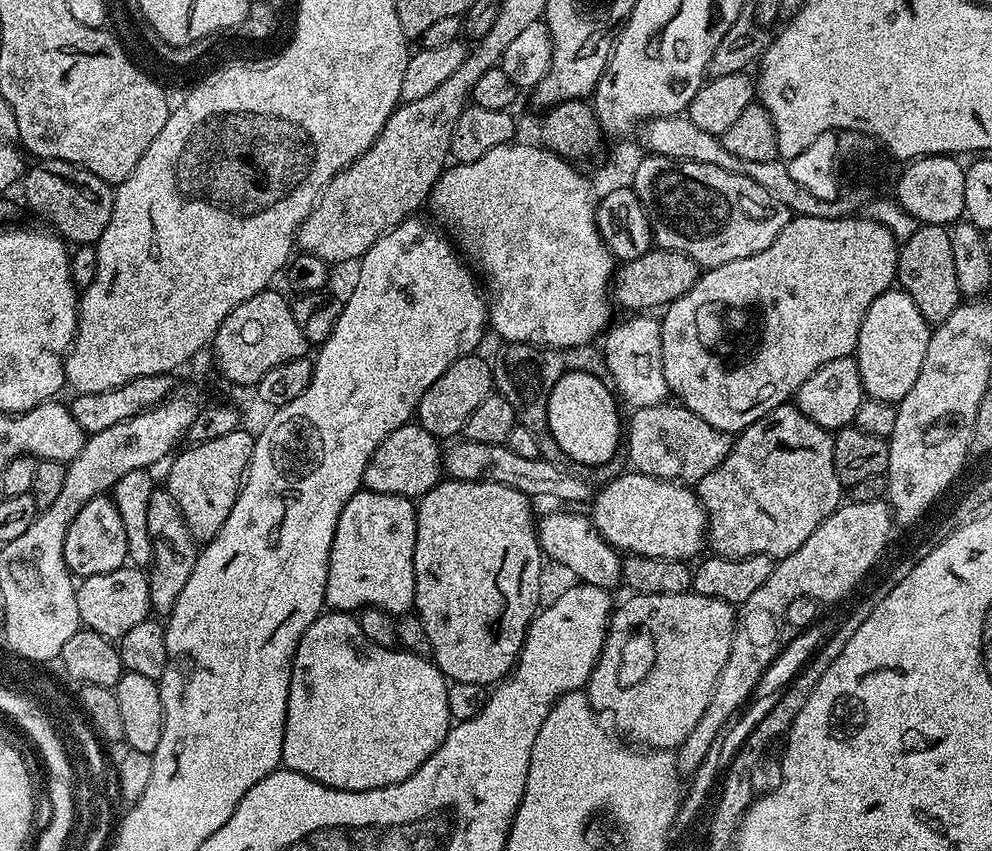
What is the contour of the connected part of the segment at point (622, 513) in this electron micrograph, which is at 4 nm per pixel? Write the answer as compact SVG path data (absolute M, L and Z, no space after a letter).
M628 470L623 476L613 476L604 489L595 493L591 501L590 519L600 531L600 537L613 548L633 556L665 556L671 560L691 561L691 556L701 555L700 547L706 544L708 517L689 485L675 480L659 480L635 470Z

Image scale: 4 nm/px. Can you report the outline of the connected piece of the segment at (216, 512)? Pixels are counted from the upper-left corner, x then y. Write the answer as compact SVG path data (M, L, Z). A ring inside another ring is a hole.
M237 430L222 438L214 438L214 442L185 447L185 452L173 462L168 472L168 493L178 502L186 526L198 542L217 539L222 526L228 523L230 510L236 508L236 499L250 468L254 443L253 433L251 436L244 431Z

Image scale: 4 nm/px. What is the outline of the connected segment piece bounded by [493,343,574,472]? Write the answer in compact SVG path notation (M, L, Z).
M507 343L502 347L504 348L493 363L495 391L506 398L506 402L510 403L510 406L514 407L517 423L522 424L526 430L530 430L534 434L541 459L553 463L559 469L567 472L573 471L572 459L558 446L558 442L555 441L549 430L550 392L566 371L566 365L561 357L563 355L557 349L529 343Z

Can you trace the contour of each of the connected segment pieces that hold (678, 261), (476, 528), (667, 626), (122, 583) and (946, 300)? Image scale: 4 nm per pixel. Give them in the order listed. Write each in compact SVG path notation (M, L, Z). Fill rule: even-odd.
M653 247L652 251L633 260L623 261L614 276L614 300L617 305L629 308L629 313L640 314L645 310L663 309L673 304L701 274L701 267L686 254L674 252L670 248Z
M444 478L444 479L441 479L441 481L440 481L440 483L438 483L438 484L436 484L436 485L435 485L435 486L433 486L433 487L432 487L432 488L431 488L431 489L430 489L430 490L429 490L429 492L428 492L428 493L426 493L426 494L425 494L425 495L424 495L424 496L421 496L421 497L419 497L419 500L418 500L418 503L417 503L417 504L416 504L416 541L415 541L415 542L414 542L414 582L415 582L415 583L416 583L416 603L415 603L415 605L414 605L414 612L415 612L415 615L417 615L417 616L419 616L419 618L420 618L420 621L421 621L421 622L422 622L422 626L426 626L426 638L430 638L430 646L431 646L431 647L432 647L432 655L431 655L431 659L432 659L432 660L433 660L433 661L434 661L434 663L436 663L436 665L438 665L438 666L439 666L439 668L440 668L440 670L441 670L441 672L443 672L443 673L444 673L444 675L445 675L445 677L447 677L447 679L448 679L448 680L449 680L449 681L452 681L452 682L474 682L474 683L475 683L475 684L482 684L482 685L485 685L485 686L492 686L492 685L495 685L495 684L496 684L496 683L497 683L497 682L500 682L500 681L503 681L503 680L504 680L504 679L505 679L505 677L507 677L507 676L508 676L508 675L509 675L509 673L511 673L511 671L512 671L512 669L513 669L513 668L515 668L515 666L516 666L516 661L517 661L517 660L519 660L519 659L520 659L520 649L521 649L521 648L523 648L523 647L524 647L524 640L525 640L525 637L526 637L526 633L527 633L527 630L528 630L528 628L529 628L529 625L530 625L530 624L531 624L531 622L532 622L532 617L533 617L533 616L535 616L535 615L536 615L536 613L537 613L537 611L538 611L538 609L539 609L539 608L540 608L540 607L541 607L541 604L542 604L542 599L541 599L541 600L540 600L540 560L541 560L541 561L542 561L542 553L541 553L541 551L540 551L540 541L539 541L539 539L538 539L538 528L537 528L537 525L536 525L536 524L535 524L535 523L534 523L534 516L533 516L533 520L532 520L532 504L533 504L533 501L532 501L532 500L531 500L531 499L530 499L530 498L529 498L529 496L527 496L527 495L526 495L526 494L522 494L522 493L521 493L521 492L519 492L519 491L518 491L518 490L514 490L514 489L513 489L513 488L511 488L511 487L510 487L510 486L502 486L502 485L501 485L501 484L499 484L499 483L498 483L498 482L486 482L486 481L485 481L485 480L454 480L454 479L451 479L451 478Z
M691 590L682 594L650 594L649 596L632 594L629 597L629 600L621 608L619 605L613 611L608 621L608 636L604 639L602 654L586 685L588 703L597 713L609 712L612 715L613 722L620 727L619 735L625 741L636 746L643 746L648 750L676 750L679 749L680 743L688 737L690 730L694 730L694 726L698 726L698 718L702 718L702 714L706 714L706 706L710 706L710 698L714 694L714 686L722 674L722 666L726 666L726 658L730 658L732 636L736 632L736 612L733 605L722 602L718 598L706 598Z
M135 566L110 570L106 574L85 576L76 584L78 614L81 625L89 632L102 634L116 642L138 622L149 619L152 612L147 575Z
M920 224L914 234L900 244L900 257L896 267L899 287L906 294L910 294L910 298L914 298L914 306L918 306L922 318L926 318L929 326L946 322L946 318L950 318L950 314L954 314L954 310L962 303L962 294L958 290L958 274L954 274L954 250L950 250L951 241L947 227L939 224Z

